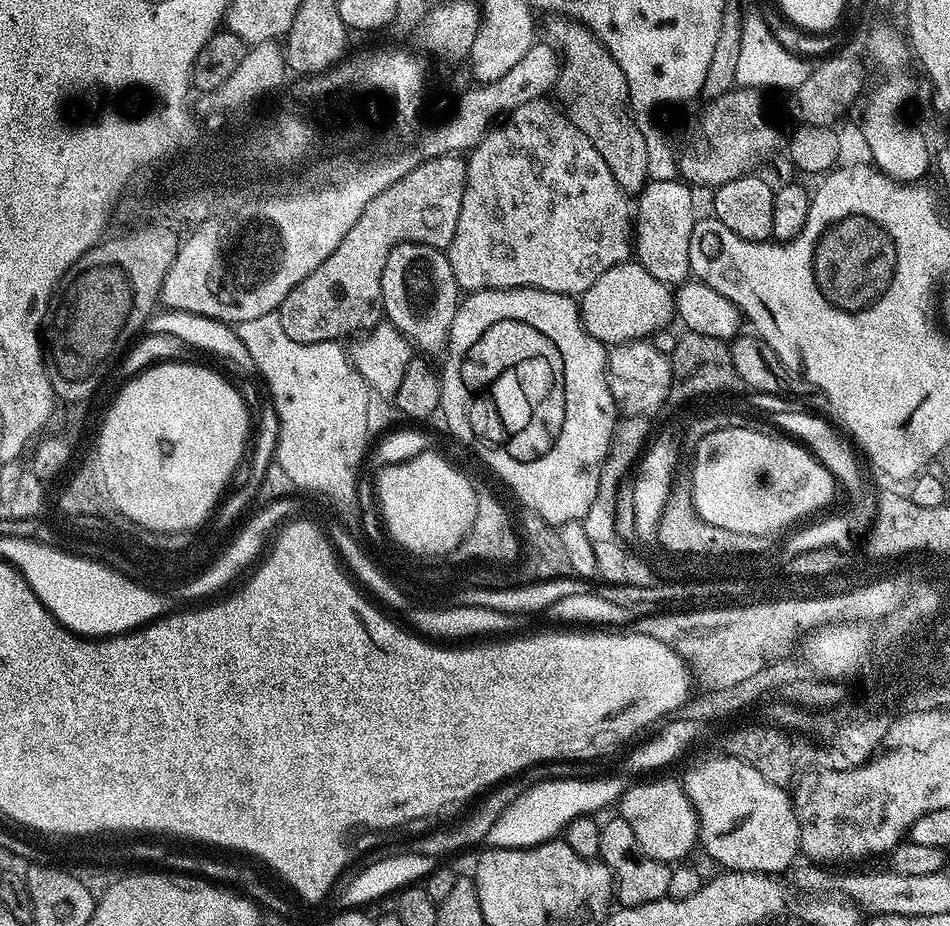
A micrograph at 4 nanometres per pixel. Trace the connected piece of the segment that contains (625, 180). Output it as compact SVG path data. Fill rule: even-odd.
M554 16L546 26L547 41L561 57L559 77L554 89L557 103L582 131L601 155L615 181L630 196L637 195L648 179L644 128L634 119L629 98L629 83L618 62L593 32L584 24L568 17Z

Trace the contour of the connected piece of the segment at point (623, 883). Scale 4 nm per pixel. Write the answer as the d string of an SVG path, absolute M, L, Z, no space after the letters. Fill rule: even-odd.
M619 814L613 815L613 820L600 824L602 846L599 859L611 870L614 881L614 900L621 908L642 906L646 902L663 900L668 896L668 887L673 869L661 860L650 858L638 846L638 838L634 838L634 830L630 830L630 822L626 822Z

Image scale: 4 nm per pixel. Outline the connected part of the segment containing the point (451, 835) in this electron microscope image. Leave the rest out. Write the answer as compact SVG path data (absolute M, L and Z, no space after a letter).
M557 760L547 761L543 764L536 764L532 768L527 768L512 781L506 782L498 787L491 789L478 803L480 803L454 830L440 830L426 834L415 840L411 851L415 854L422 854L440 858L442 854L454 852L479 842L483 843L490 828L500 818L500 814L506 810L510 803L516 800L517 796L523 793L529 786L545 780L564 780L564 779L592 779L599 777L599 763L589 760Z

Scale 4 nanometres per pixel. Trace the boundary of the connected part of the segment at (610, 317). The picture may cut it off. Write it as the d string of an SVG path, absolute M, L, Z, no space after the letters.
M639 262L615 264L606 274L602 274L591 286L583 292L578 300L580 320L585 330L605 346L652 338L658 332L665 331L671 320L674 320L674 292L669 285L654 278Z

